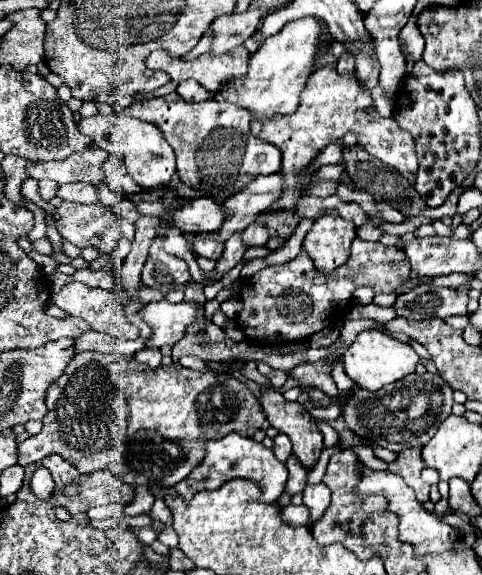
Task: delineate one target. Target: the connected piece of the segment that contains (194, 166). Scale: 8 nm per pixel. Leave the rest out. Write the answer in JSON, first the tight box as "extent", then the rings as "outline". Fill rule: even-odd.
{"extent":[124,93,282,187],"outline":[[[170,93],[164,97],[132,103],[124,109],[124,115],[146,119],[162,127],[166,141],[174,147],[178,175],[186,185],[202,187],[202,181],[210,183],[212,177],[218,179],[224,175],[234,175],[244,185],[258,175],[280,171],[282,155],[278,147],[252,135],[248,127],[250,111],[240,105],[232,105],[230,101],[208,99],[200,103],[188,103],[178,93]]]}

